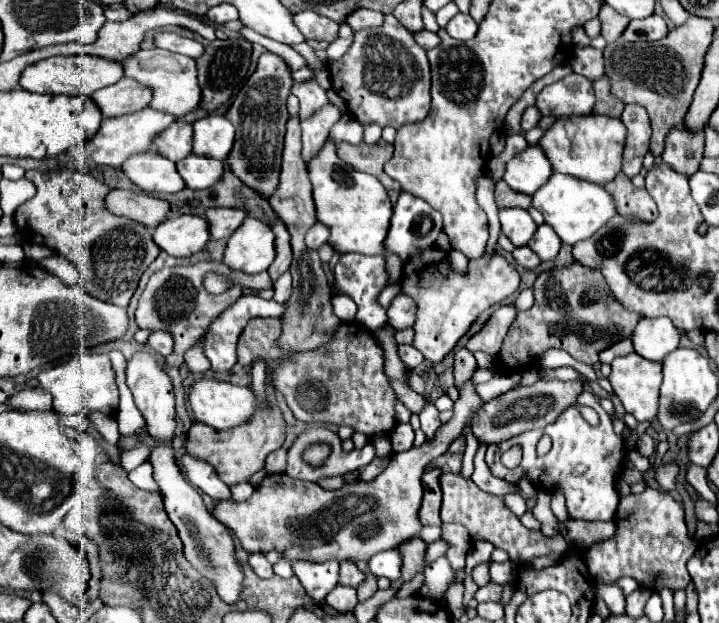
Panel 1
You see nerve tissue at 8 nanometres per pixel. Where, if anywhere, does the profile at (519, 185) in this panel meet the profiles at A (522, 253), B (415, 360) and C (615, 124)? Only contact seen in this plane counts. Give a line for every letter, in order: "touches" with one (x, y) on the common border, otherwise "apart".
A: apart
B: apart
C: touches (546, 156)

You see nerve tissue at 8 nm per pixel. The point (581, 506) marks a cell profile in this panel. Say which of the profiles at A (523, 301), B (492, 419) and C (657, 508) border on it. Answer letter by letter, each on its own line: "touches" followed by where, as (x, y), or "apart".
A: apart
B: touches (539, 428)
C: touches (616, 508)

